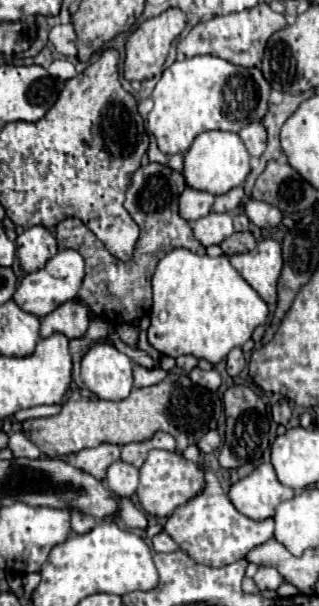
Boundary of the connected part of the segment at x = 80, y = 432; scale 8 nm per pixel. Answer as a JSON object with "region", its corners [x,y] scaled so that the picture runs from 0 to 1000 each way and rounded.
{"region":[[[527,614],[527,624],[508,627],[502,634],[464,640],[420,640],[408,653],[376,663],[332,663],[270,640],[226,640],[188,683],[157,690],[82,693],[75,716],[107,733],[119,733],[138,752],[201,756],[263,739],[313,736],[320,729],[370,736],[408,729],[458,729],[502,710],[552,723],[558,729],[552,746],[571,749],[596,733],[614,733],[627,719],[639,719],[639,713],[677,706],[690,683],[696,683],[696,660],[671,647],[602,634],[577,614]]]}

